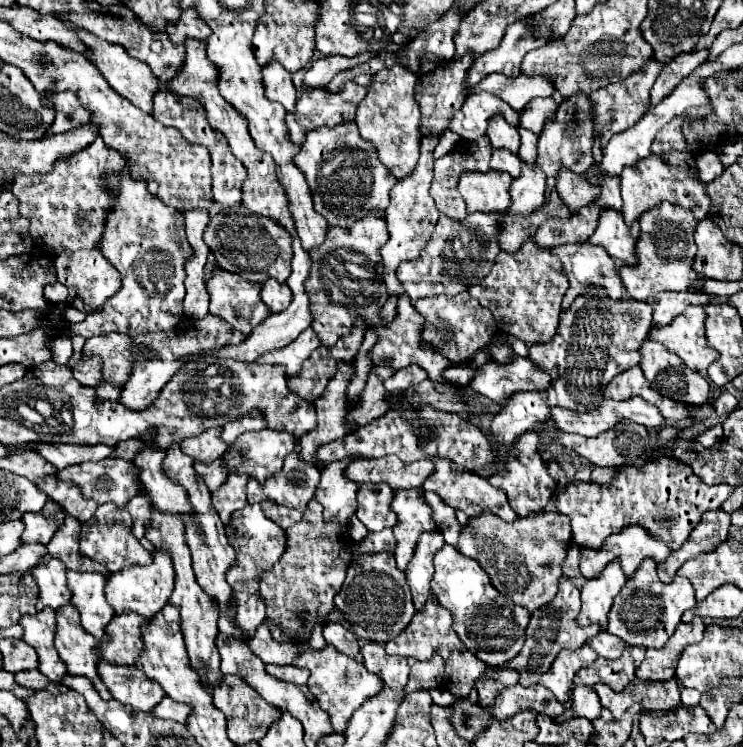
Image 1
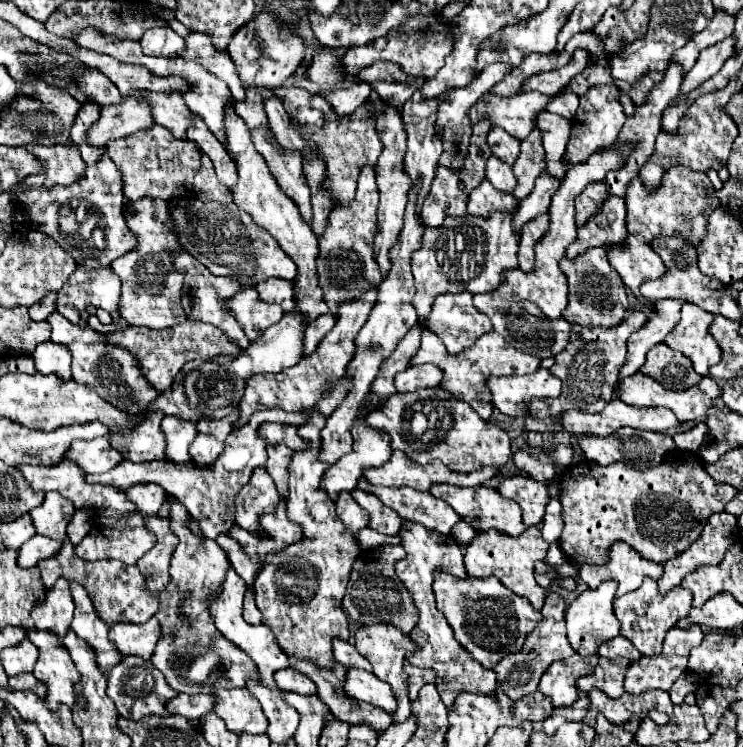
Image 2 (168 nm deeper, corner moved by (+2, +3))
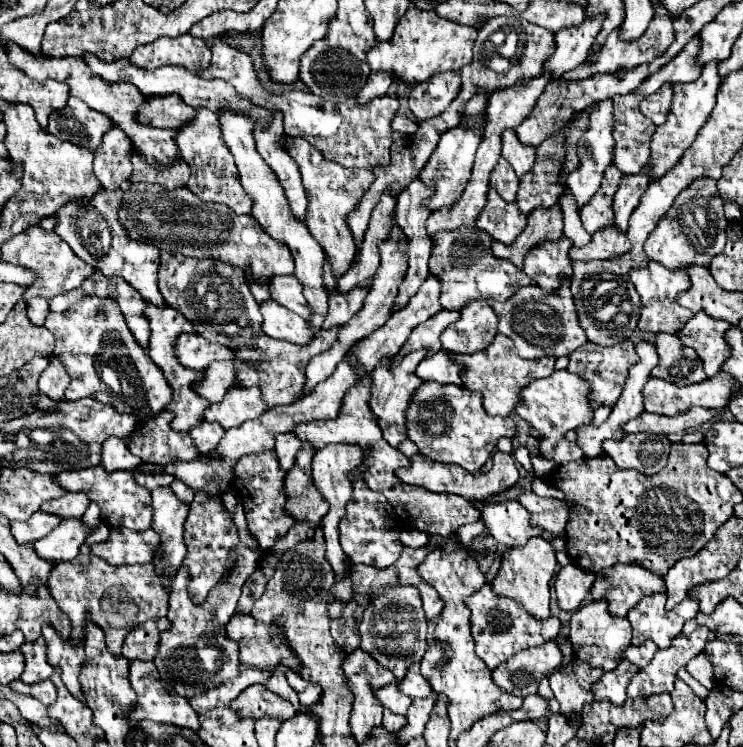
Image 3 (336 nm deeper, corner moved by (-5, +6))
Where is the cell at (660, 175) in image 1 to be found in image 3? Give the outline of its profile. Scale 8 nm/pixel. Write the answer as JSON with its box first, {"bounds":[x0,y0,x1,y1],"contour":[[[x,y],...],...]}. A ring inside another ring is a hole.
{"bounds":[645,178,727,270],"contour":[[[697,178],[677,196],[667,216],[663,216],[649,234],[645,240],[645,254],[667,268],[683,270],[689,264],[707,266],[711,258],[725,248],[725,226],[727,218],[723,214],[723,198],[717,190],[717,182],[711,178]]]}

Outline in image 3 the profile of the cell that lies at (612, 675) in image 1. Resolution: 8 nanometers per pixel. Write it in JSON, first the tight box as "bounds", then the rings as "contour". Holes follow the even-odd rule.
{"bounds":[591,660,635,704],"contour":[[[627,660],[619,662],[619,666],[611,672],[605,672],[591,688],[597,700],[611,700],[613,704],[623,704],[627,698],[627,684],[635,672],[635,666]]]}

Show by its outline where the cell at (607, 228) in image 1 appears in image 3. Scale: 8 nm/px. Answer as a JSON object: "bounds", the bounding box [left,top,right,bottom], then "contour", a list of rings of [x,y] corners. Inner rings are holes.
{"bounds":[629,260,693,334],"contour":[[[649,260],[647,268],[633,268],[629,272],[629,278],[631,282],[635,284],[639,296],[641,296],[641,316],[639,316],[639,328],[641,330],[647,330],[647,332],[669,332],[669,334],[675,334],[691,316],[693,312],[679,306],[677,304],[677,294],[687,290],[691,286],[689,282],[689,276],[683,272],[683,270],[669,270],[665,266],[661,266],[659,262],[653,262]]]}

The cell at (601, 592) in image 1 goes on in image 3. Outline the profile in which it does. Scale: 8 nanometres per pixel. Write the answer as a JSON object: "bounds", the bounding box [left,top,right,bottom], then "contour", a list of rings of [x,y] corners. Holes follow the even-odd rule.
{"bounds":[569,600,631,670],"contour":[[[591,600],[571,614],[569,640],[573,644],[573,652],[577,658],[589,662],[595,668],[613,670],[621,660],[619,652],[631,644],[631,624],[627,618],[613,616],[609,612],[607,600]]]}

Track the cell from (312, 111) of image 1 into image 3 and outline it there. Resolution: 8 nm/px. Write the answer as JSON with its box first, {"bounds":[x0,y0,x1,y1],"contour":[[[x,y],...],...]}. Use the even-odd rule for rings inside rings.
{"bounds":[355,72,393,104],"contour":[[[371,72],[367,82],[365,82],[365,86],[359,90],[355,100],[359,104],[367,104],[367,102],[371,102],[377,96],[387,94],[391,82],[393,82],[393,76],[387,76],[387,72]]]}

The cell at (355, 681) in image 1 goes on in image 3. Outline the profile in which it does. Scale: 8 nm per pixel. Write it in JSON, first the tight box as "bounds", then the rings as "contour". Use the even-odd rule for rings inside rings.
{"bounds":[375,682,411,714],"contour":[[[393,682],[393,684],[387,684],[387,686],[379,688],[379,690],[375,690],[375,696],[377,696],[377,700],[379,700],[385,708],[389,708],[391,712],[405,714],[405,712],[409,710],[409,706],[411,706],[411,698],[405,696],[395,682]]]}

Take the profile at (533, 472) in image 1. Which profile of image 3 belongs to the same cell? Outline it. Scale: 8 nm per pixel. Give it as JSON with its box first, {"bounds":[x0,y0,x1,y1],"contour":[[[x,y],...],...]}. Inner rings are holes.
{"bounds":[519,492,571,536],"contour":[[[521,492],[519,502],[531,512],[533,526],[539,526],[555,536],[565,534],[565,524],[569,520],[569,508],[571,508],[567,500],[541,498],[533,492]]]}

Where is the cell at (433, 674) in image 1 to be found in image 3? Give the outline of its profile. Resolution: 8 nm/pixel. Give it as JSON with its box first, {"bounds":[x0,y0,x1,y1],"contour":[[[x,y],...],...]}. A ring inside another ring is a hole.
{"bounds":[399,664,433,698],"contour":[[[413,664],[407,674],[405,674],[405,680],[399,682],[399,688],[403,694],[407,694],[409,698],[425,698],[433,692],[429,680],[425,676],[421,676],[419,672],[419,664]]]}

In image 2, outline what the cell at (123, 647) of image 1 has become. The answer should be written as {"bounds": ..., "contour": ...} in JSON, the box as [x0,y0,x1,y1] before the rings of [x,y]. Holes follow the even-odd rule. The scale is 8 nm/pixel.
{"bounds":[110,617,160,659],"contour":[[[152,617],[144,625],[130,625],[130,623],[114,623],[110,629],[112,645],[126,657],[138,655],[142,659],[150,659],[154,647],[160,639],[160,625],[158,619]]]}

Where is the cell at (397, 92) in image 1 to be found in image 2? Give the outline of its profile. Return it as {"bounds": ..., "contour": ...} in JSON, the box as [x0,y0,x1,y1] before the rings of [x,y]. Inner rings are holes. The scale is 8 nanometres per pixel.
{"bounds":[374,105,412,277],"contour":[[[386,105],[386,113],[376,115],[376,117],[378,117],[376,131],[384,145],[384,151],[376,163],[380,205],[378,205],[378,233],[374,239],[374,259],[380,265],[380,273],[384,277],[384,275],[388,275],[388,267],[392,267],[388,263],[388,251],[392,249],[392,243],[396,243],[396,235],[400,235],[400,227],[404,227],[404,207],[408,203],[408,189],[412,187],[412,183],[410,183],[410,177],[402,171],[402,161],[404,161],[404,153],[406,153],[406,131],[402,127],[400,113]]]}

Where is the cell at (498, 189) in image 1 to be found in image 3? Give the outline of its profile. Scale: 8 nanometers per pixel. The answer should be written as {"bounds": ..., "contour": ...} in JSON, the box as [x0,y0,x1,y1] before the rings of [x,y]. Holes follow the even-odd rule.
{"bounds":[477,188,527,244],"contour":[[[489,188],[487,194],[487,204],[483,206],[477,226],[491,232],[491,236],[503,244],[511,244],[515,236],[525,228],[527,216],[519,212],[515,202],[505,202],[495,188]]]}

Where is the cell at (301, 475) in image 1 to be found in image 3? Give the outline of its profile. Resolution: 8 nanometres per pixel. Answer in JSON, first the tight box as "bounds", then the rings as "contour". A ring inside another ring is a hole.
{"bounds":[275,432,301,472],"contour":[[[285,432],[285,434],[279,434],[275,438],[275,454],[279,458],[279,466],[289,472],[293,466],[295,466],[295,458],[301,450],[301,444],[299,444],[299,438],[293,436],[293,432]]]}

